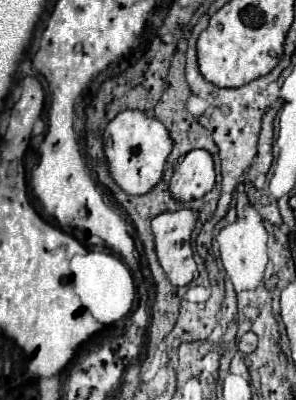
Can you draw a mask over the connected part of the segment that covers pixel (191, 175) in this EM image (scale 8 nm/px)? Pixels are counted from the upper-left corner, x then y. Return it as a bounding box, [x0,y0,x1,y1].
[171,150,215,202]

